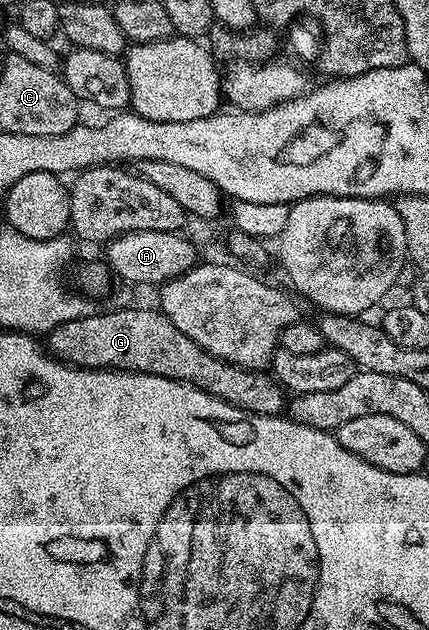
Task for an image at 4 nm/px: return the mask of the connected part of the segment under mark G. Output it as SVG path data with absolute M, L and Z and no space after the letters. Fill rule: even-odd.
M157 307L118 308L103 316L91 314L64 326L56 326L45 337L51 356L76 368L143 372L179 380L196 386L224 402L258 416L276 416L287 407L288 396L273 375L262 370L241 368L224 362L208 350L196 346L188 334L180 334L176 326Z

